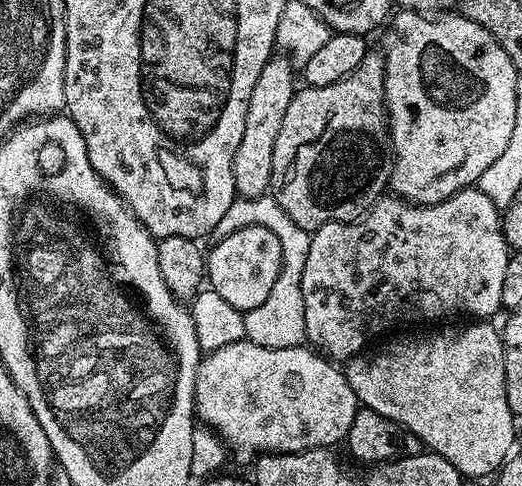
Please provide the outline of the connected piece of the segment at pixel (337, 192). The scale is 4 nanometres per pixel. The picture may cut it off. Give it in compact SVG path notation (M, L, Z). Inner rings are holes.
M367 49L362 63L344 80L323 86L303 85L295 89L292 104L284 112L276 148L272 151L270 190L280 208L311 232L329 222L356 222L379 198L387 193L394 167L394 148L390 144L390 128L384 96L385 58L377 49Z

